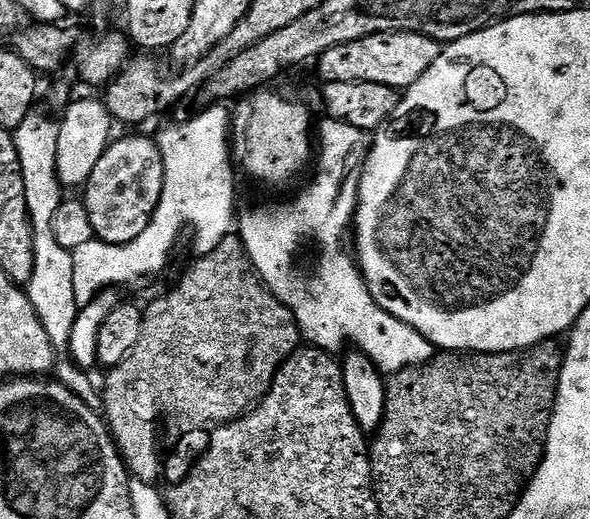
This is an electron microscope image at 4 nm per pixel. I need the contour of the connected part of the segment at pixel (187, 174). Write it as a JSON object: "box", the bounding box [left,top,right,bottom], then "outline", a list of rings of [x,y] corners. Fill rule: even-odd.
{"box":[72,103,236,309],"outline":[[[210,103],[207,104],[207,109],[202,109],[199,111],[195,117],[190,117],[187,121],[182,121],[179,125],[170,125],[162,134],[156,137],[158,146],[160,147],[160,155],[164,159],[164,187],[162,188],[162,194],[160,195],[160,203],[156,207],[154,212],[154,217],[148,223],[148,227],[144,231],[144,235],[138,235],[136,239],[132,239],[132,243],[124,243],[123,245],[113,245],[112,243],[104,243],[100,240],[89,241],[84,243],[80,247],[76,247],[72,251],[72,287],[76,294],[76,303],[79,309],[88,307],[93,303],[96,298],[98,298],[99,293],[104,293],[113,290],[114,285],[138,285],[141,281],[146,281],[149,277],[158,277],[166,268],[170,265],[170,256],[174,253],[174,248],[178,245],[178,240],[182,237],[182,232],[185,229],[195,229],[198,234],[195,235],[194,241],[198,244],[197,252],[199,254],[207,253],[208,251],[214,250],[225,239],[225,237],[231,236],[233,227],[236,225],[236,213],[234,217],[234,169],[236,173],[236,165],[232,160],[232,113],[231,110],[227,108],[225,104],[222,103]]]}

